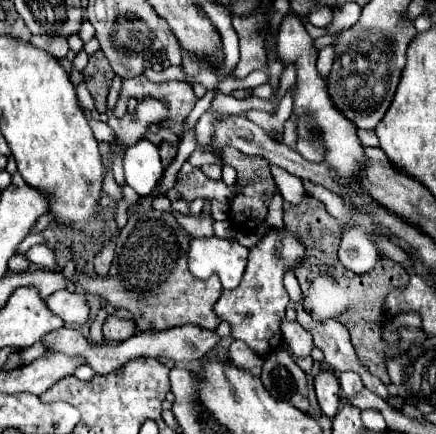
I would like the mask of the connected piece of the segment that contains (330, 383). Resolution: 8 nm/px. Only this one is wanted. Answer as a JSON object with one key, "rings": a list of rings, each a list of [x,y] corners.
{"rings":[[[320,372],[314,378],[314,388],[316,388],[316,396],[318,396],[318,404],[320,404],[322,412],[328,418],[334,418],[338,412],[338,406],[340,406],[340,398],[338,398],[340,384],[338,384],[338,380],[330,372]]]}

